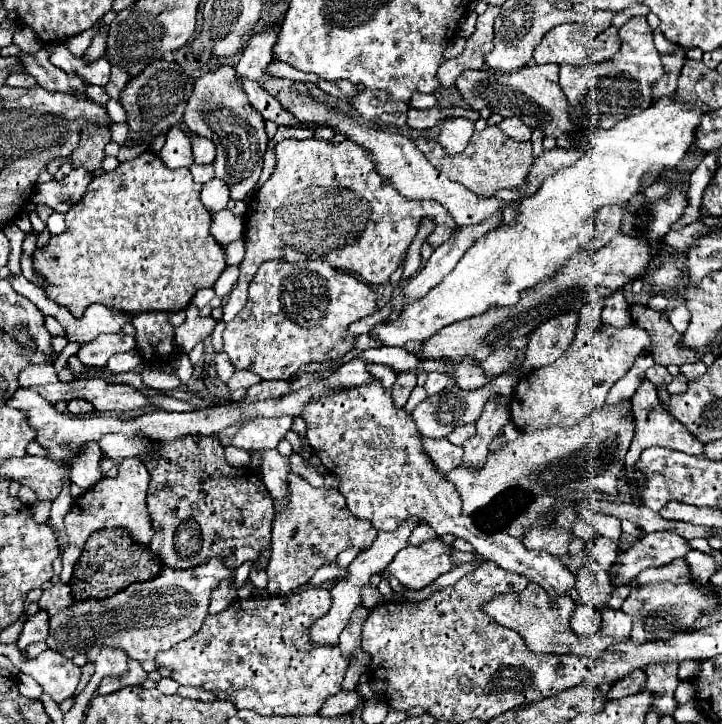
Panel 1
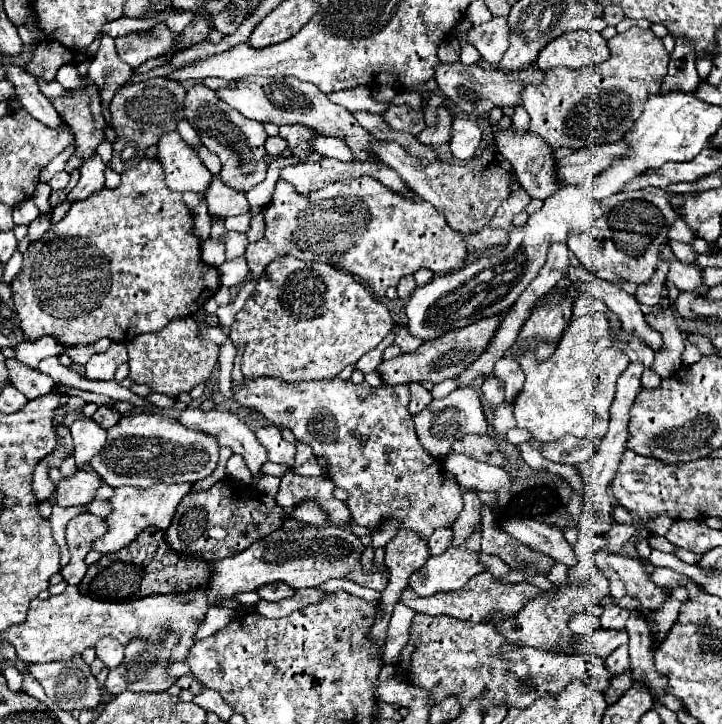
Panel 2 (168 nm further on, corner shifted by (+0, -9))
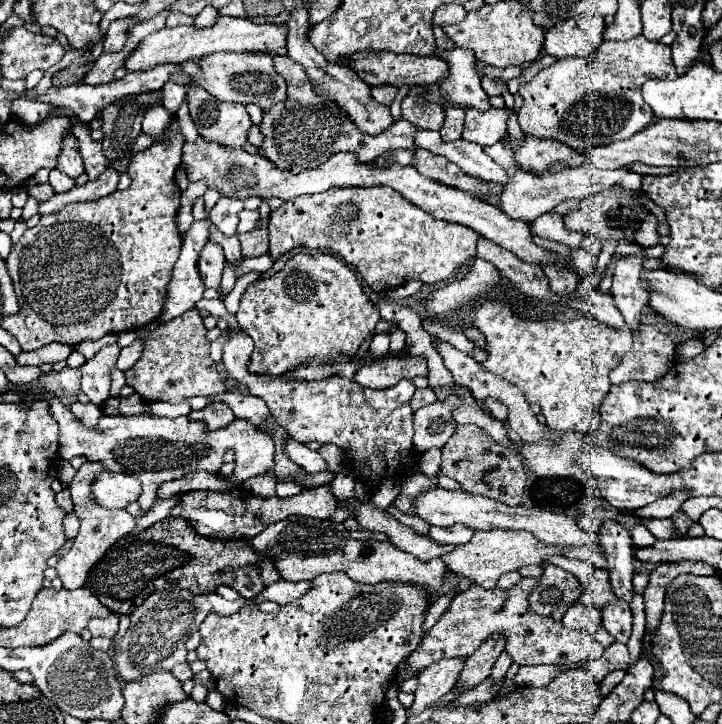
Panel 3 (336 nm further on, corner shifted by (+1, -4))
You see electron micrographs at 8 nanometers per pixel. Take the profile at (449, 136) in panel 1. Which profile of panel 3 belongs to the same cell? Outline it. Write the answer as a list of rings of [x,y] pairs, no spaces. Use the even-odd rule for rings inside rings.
[[[470,108],[466,110],[462,140],[480,146],[496,144],[506,132],[506,118],[508,118],[508,110],[492,108],[488,112],[478,112],[476,108]]]

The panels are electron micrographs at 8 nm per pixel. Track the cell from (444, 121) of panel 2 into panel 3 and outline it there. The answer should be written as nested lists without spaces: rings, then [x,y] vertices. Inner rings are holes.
[[[274,56],[274,66],[278,74],[282,74],[288,80],[290,96],[286,104],[278,104],[270,108],[270,112],[264,112],[264,120],[260,124],[260,130],[264,134],[262,142],[262,156],[272,160],[282,170],[300,172],[306,168],[316,168],[318,164],[326,162],[334,152],[354,152],[362,162],[376,160],[382,152],[392,148],[406,148],[414,150],[415,126],[406,121],[398,120],[390,126],[390,130],[368,136],[360,132],[350,118],[344,116],[344,112],[338,112],[334,104],[326,104],[316,92],[312,90],[310,80],[304,74],[304,68],[290,60],[288,56]]]

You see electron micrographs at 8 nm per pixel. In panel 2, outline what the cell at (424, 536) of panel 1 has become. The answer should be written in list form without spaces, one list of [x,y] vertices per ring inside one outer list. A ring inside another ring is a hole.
[[[437,529],[429,537],[429,551],[431,551],[431,555],[445,553],[451,547],[451,541],[453,541],[453,531],[451,529]]]

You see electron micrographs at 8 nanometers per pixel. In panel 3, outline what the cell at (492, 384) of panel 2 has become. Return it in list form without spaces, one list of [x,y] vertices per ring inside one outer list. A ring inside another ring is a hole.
[[[488,396],[486,400],[484,400],[484,404],[488,406],[488,410],[490,410],[490,414],[494,416],[494,418],[498,418],[498,420],[504,420],[506,416],[508,416],[508,408],[498,400],[498,398],[492,398],[492,396]]]

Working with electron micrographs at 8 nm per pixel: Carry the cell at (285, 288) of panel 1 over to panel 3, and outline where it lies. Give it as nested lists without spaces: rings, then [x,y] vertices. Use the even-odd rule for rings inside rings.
[[[302,252],[292,256],[286,266],[270,278],[258,278],[252,282],[240,300],[240,310],[236,314],[242,330],[254,340],[254,352],[250,356],[250,370],[258,374],[288,374],[310,360],[318,360],[322,368],[334,368],[338,374],[350,358],[356,354],[358,346],[372,338],[376,324],[382,320],[380,310],[364,294],[354,270],[326,252]]]

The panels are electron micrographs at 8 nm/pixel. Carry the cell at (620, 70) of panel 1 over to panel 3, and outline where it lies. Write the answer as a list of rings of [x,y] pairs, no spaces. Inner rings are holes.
[[[642,34],[626,42],[606,40],[598,52],[590,58],[562,58],[552,66],[540,70],[530,82],[522,84],[518,94],[524,98],[524,104],[518,112],[518,122],[524,132],[532,136],[550,136],[570,148],[584,152],[596,144],[610,144],[614,140],[626,140],[640,132],[646,124],[652,122],[652,108],[642,100],[642,84],[650,78],[676,78],[676,68],[672,64],[670,46],[662,42],[652,42]]]

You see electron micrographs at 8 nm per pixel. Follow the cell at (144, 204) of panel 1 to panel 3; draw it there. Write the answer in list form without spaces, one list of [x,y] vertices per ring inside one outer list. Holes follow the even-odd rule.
[[[178,122],[170,144],[154,142],[148,150],[136,152],[128,164],[132,184],[124,192],[112,192],[94,202],[68,204],[56,214],[42,216],[34,228],[28,228],[6,260],[18,296],[20,312],[8,316],[2,324],[22,346],[24,352],[38,350],[50,342],[76,346],[84,340],[100,340],[104,334],[138,330],[160,318],[172,276],[172,266],[180,256],[180,232],[176,214],[180,208],[180,188],[176,186],[176,168],[182,160],[184,136]]]

